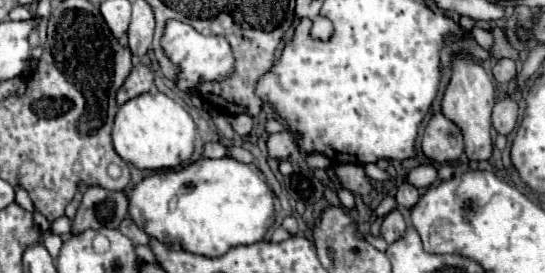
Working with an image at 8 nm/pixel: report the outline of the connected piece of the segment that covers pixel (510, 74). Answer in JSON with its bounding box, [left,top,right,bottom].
[492,58,516,82]

